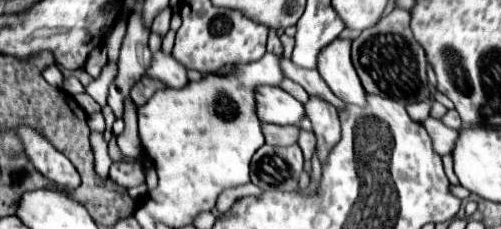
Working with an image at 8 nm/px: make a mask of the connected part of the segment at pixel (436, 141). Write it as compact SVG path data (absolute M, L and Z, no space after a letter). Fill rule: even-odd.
M425 119L423 121L423 127L427 129L427 133L431 135L433 139L433 149L439 153L439 155L447 155L453 151L455 147L455 141L457 141L457 135L459 131L457 129L451 129L447 125L443 125L441 119Z

